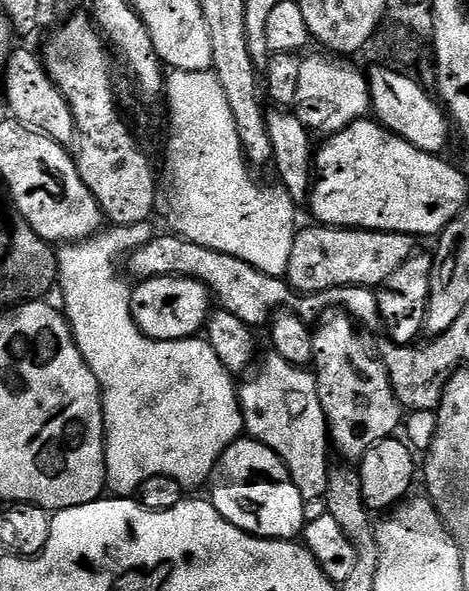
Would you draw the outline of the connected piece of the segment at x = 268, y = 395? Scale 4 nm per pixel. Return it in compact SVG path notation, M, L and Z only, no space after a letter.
M270 352L268 356L261 366L256 366L257 374L239 385L244 432L279 455L306 503L320 502L327 491L331 442L323 403L319 403L316 376L308 368L287 363L287 359L275 352Z

